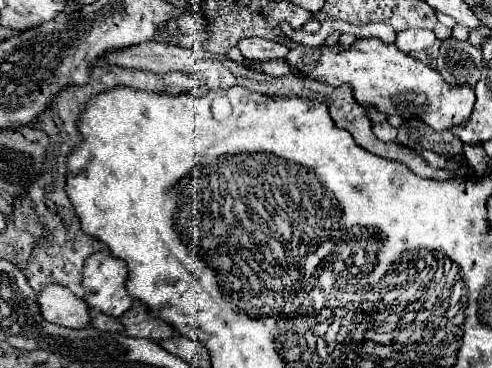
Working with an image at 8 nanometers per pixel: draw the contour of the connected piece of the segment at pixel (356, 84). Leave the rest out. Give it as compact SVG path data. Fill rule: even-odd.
M358 39L354 45L350 45L348 49L342 47L294 47L288 51L288 55L284 57L292 67L296 67L300 73L308 75L310 79L318 79L322 83L328 83L332 87L338 87L342 83L348 83L352 87L354 99L362 105L362 107L376 107L378 111L386 113L386 115L400 115L404 119L408 117L416 117L426 121L426 125L430 125L436 131L444 131L450 127L458 127L464 125L472 113L474 107L474 89L470 85L450 85L442 79L442 75L432 69L430 65L422 63L416 57L410 57L408 53L402 53L396 45L386 45L380 39Z

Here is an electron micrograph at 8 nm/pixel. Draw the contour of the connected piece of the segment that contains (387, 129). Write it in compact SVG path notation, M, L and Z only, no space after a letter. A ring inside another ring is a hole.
M388 121L374 123L372 131L380 141L396 141L396 127L392 127Z

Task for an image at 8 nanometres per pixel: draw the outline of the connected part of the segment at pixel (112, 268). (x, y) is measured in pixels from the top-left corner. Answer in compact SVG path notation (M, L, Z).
M102 249L88 257L82 273L82 287L86 289L84 301L90 307L112 317L120 317L124 311L130 309L132 297L128 295L124 285L128 269L122 259Z

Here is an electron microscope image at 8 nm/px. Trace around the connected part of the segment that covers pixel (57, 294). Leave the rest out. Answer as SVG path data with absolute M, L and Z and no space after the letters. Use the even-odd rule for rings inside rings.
M56 283L42 287L42 291L38 293L38 307L46 321L62 327L80 329L90 321L88 305L66 287Z

